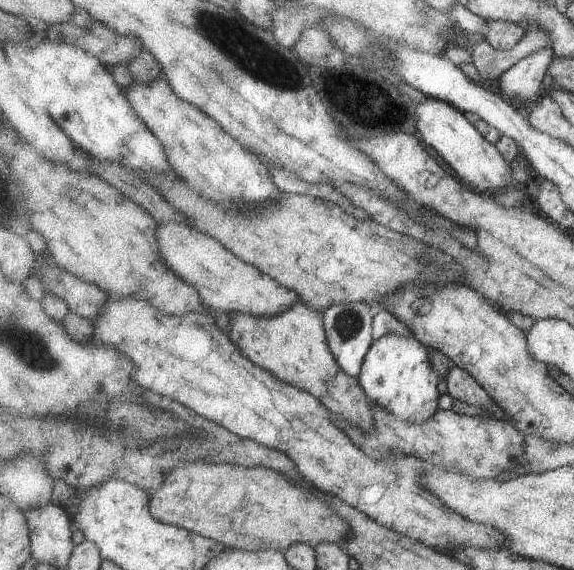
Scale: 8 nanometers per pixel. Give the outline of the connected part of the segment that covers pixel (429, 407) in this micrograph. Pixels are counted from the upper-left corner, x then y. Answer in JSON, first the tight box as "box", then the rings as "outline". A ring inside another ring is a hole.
{"box":[359,333,442,424],"outline":[[[411,333],[404,336],[388,334],[388,336],[375,341],[375,344],[368,351],[359,376],[360,386],[363,386],[364,392],[371,399],[372,404],[382,406],[390,414],[395,414],[398,418],[408,420],[412,424],[424,424],[430,418],[434,418],[439,409],[440,392],[438,392],[438,384],[442,378],[436,372],[435,366],[432,366],[431,349],[429,346],[424,346],[424,343]]]}

